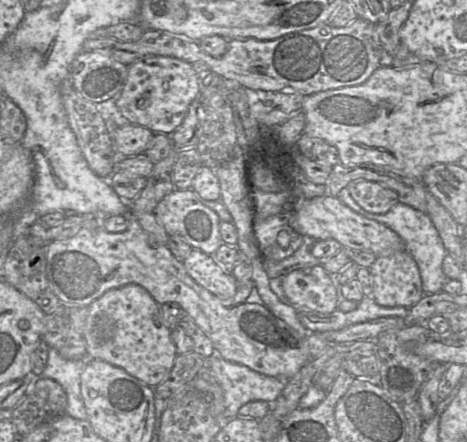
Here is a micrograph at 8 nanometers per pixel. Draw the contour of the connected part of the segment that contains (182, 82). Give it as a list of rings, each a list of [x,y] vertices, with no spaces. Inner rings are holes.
[[[148,56],[128,65],[128,74],[120,94],[115,97],[116,105],[127,121],[134,125],[148,128],[154,134],[162,133],[171,136],[183,122],[189,106],[198,98],[201,81],[192,68],[192,64],[170,56]],[[144,99],[144,104],[138,106],[138,100]]]

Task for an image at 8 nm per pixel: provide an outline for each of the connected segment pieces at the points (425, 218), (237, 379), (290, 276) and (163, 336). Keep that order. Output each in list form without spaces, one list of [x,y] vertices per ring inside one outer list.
[[[348,187],[343,188],[337,195],[338,199],[356,213],[366,217],[367,219],[375,220],[388,226],[396,232],[406,244],[406,251],[409,252],[415,259],[422,280],[422,288],[425,294],[435,294],[442,291],[447,278],[443,272],[443,260],[447,254],[443,241],[439,236],[430,217],[419,210],[416,210],[408,205],[398,202],[385,214],[374,214],[364,210],[351,197]]]
[[[214,353],[205,361],[207,369],[221,386],[226,419],[238,416],[238,410],[251,401],[273,403],[285,387],[284,380],[251,370],[245,365],[227,361]]]
[[[322,265],[293,270],[282,278],[282,288],[295,309],[332,313],[338,307],[338,284]]]
[[[138,284],[113,288],[88,306],[84,326],[87,357],[121,367],[155,388],[167,378],[177,355],[170,333],[162,322],[160,304],[145,288]]]

